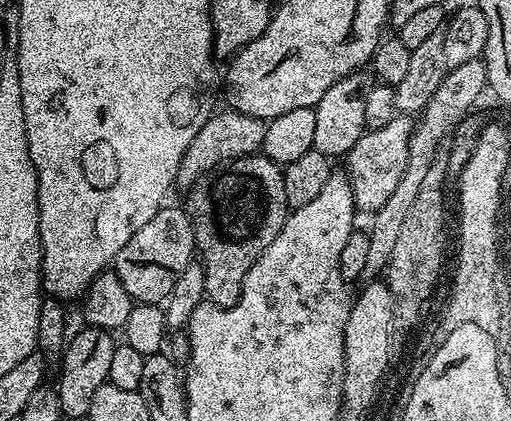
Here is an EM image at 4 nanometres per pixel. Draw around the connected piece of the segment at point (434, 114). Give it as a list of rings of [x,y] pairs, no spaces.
[[[483,60],[462,63],[449,69],[442,79],[438,91],[434,91],[434,99],[426,103],[424,112],[419,114],[412,129],[412,138],[408,141],[408,166],[396,182],[394,195],[382,203],[377,213],[371,214],[372,226],[366,229],[370,252],[366,255],[366,267],[362,267],[362,275],[358,278],[361,286],[366,286],[385,276],[390,255],[394,255],[394,243],[402,232],[402,223],[406,223],[406,215],[410,215],[410,207],[414,207],[414,199],[418,196],[418,187],[422,187],[422,179],[426,179],[426,171],[430,171],[430,163],[437,160],[435,149],[444,141],[444,136],[467,115],[472,104],[486,93],[487,75]]]

